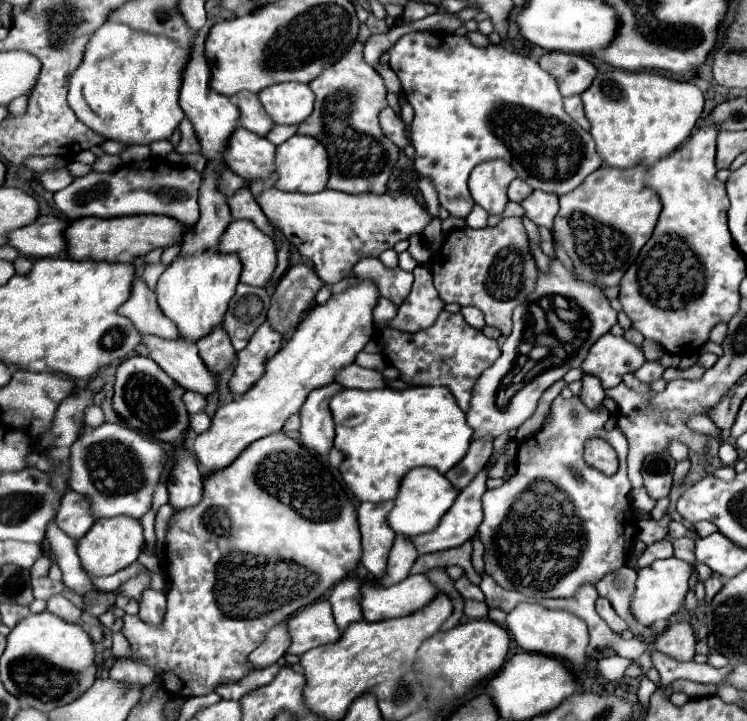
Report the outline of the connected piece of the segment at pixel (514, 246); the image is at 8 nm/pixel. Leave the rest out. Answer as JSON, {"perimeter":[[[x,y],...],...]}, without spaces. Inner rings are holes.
{"perimeter":[[[502,218],[496,226],[492,228],[458,228],[446,234],[444,244],[440,250],[434,254],[432,264],[430,264],[432,276],[434,276],[434,286],[440,292],[440,298],[450,304],[460,304],[460,306],[476,306],[478,310],[484,312],[486,324],[498,328],[504,336],[512,332],[512,310],[526,300],[526,296],[532,292],[534,282],[536,282],[536,264],[528,252],[528,236],[522,226],[520,218]]]}

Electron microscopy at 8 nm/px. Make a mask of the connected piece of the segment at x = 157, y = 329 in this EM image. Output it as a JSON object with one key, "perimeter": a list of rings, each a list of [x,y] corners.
{"perimeter":[[[138,268],[138,276],[132,288],[132,296],[128,298],[126,304],[120,306],[118,312],[130,318],[134,326],[138,328],[138,332],[144,336],[150,334],[150,336],[158,336],[164,340],[182,338],[176,324],[168,316],[164,316],[164,312],[158,308],[156,294],[148,290],[146,284],[140,280],[140,268]]]}

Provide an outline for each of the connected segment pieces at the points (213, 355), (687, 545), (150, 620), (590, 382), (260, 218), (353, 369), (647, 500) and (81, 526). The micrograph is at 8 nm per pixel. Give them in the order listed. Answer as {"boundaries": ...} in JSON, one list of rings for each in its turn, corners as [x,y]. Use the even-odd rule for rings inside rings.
{"boundaries":[[[[214,326],[210,334],[200,338],[196,342],[200,350],[200,358],[208,366],[208,370],[220,374],[224,372],[234,360],[236,360],[236,350],[232,348],[228,340],[228,332],[224,332],[224,326]]],[[[676,538],[672,540],[674,544],[674,556],[680,558],[680,560],[686,560],[690,564],[696,562],[696,556],[694,556],[694,540],[692,538]]],[[[146,588],[140,600],[140,620],[150,626],[160,626],[166,614],[166,596],[162,592]]],[[[584,374],[582,376],[582,392],[580,392],[580,398],[582,398],[582,402],[588,408],[598,408],[602,404],[602,400],[606,398],[604,388],[600,384],[600,378],[590,376],[590,374]]],[[[248,184],[244,186],[244,192],[236,192],[236,196],[230,196],[230,198],[228,198],[228,206],[230,206],[230,210],[232,210],[232,218],[246,218],[246,220],[252,220],[262,232],[266,232],[268,236],[272,236],[272,238],[276,240],[276,236],[274,236],[274,232],[272,232],[272,228],[270,228],[270,224],[268,224],[268,218],[264,216],[264,212],[260,210],[260,206],[256,204],[256,200],[252,198],[252,194],[250,194],[250,190],[248,190]]],[[[350,364],[348,368],[342,368],[336,376],[336,382],[344,388],[360,388],[360,390],[372,390],[372,388],[384,388],[386,380],[380,372],[362,368],[358,364]]],[[[634,488],[634,490],[630,492],[630,502],[632,502],[632,506],[642,508],[642,510],[646,510],[646,512],[652,512],[654,506],[656,506],[656,502],[646,494],[644,488]]],[[[68,490],[64,494],[64,500],[60,504],[60,512],[56,516],[56,524],[60,530],[64,530],[70,538],[82,538],[92,524],[96,522],[94,514],[92,514],[92,504],[86,496]]]]}

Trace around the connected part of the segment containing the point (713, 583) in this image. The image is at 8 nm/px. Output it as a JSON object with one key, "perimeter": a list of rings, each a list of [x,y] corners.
{"perimeter":[[[712,572],[712,576],[708,580],[704,580],[704,586],[706,586],[706,600],[712,600],[716,596],[716,592],[720,592],[720,588],[722,588],[722,578],[716,572]]]}

